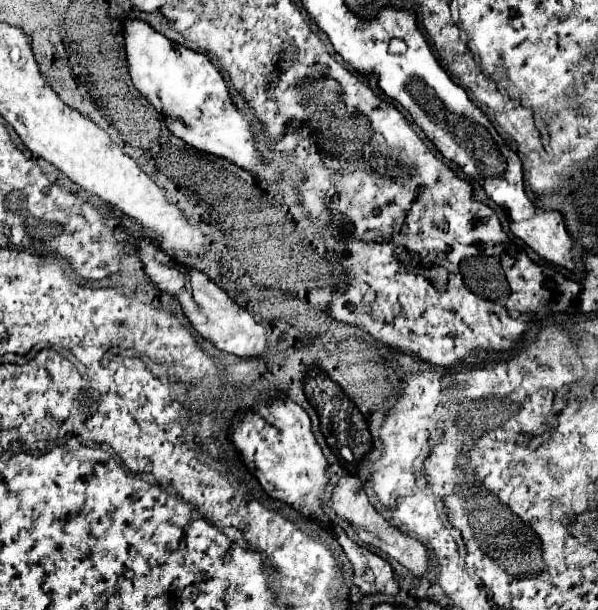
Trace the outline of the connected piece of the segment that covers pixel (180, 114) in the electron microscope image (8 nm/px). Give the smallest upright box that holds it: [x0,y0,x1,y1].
[123,18,279,178]

